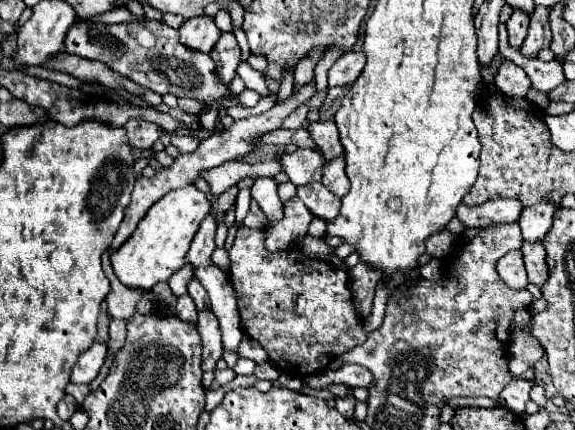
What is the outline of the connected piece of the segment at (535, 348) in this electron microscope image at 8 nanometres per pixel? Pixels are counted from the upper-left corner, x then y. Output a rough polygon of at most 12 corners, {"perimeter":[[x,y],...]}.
{"perimeter":[[530,333],[510,335],[510,371],[520,377],[542,359],[544,347]]}

